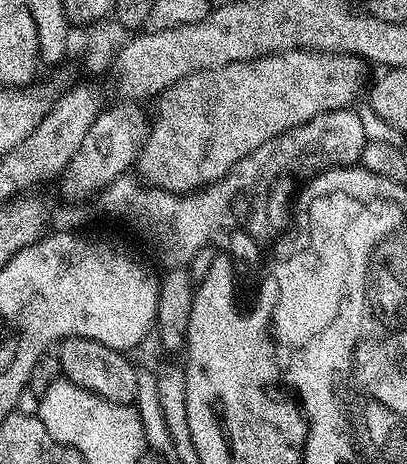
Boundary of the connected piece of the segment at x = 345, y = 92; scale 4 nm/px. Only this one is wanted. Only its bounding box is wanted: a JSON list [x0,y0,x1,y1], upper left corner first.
[138,51,365,195]

